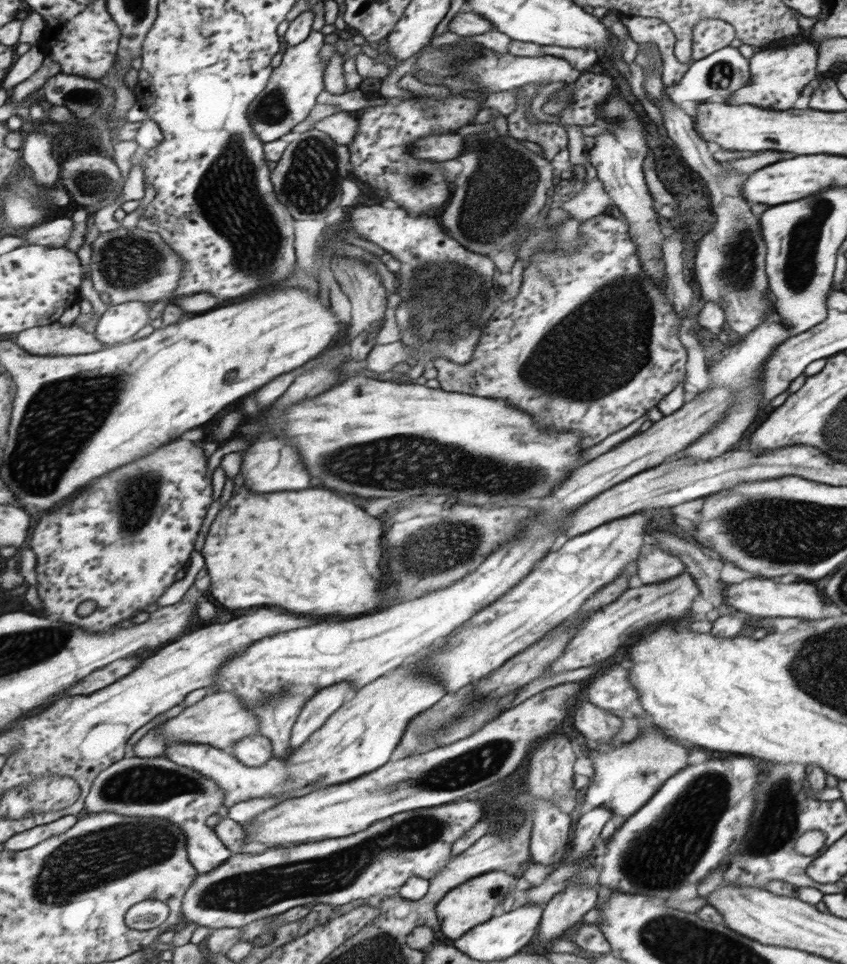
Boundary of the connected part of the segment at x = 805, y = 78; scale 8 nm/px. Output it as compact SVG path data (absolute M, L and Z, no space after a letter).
M812 38L798 40L796 44L782 48L756 49L750 60L750 82L734 91L725 101L728 105L750 104L762 109L791 110L803 106L806 88L819 80L818 76L819 44Z

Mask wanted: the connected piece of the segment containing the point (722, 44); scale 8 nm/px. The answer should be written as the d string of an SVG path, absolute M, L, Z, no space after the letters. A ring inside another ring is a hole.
M705 18L693 31L693 61L729 46L735 39L734 27L725 20Z

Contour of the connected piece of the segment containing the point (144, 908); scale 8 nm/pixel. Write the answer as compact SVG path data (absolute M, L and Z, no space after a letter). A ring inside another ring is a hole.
M150 899L132 906L124 921L136 930L152 930L162 926L170 916L171 908L167 902Z

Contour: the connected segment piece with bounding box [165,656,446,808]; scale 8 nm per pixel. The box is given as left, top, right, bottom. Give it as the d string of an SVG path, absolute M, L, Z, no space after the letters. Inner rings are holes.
M418 656L418 660L411 658L405 667L398 667L357 689L345 706L332 715L326 726L285 759L275 756L262 766L250 766L232 754L231 750L211 744L186 742L172 742L165 756L216 780L226 790L225 804L228 808L256 798L301 798L328 786L352 782L384 767L412 720L444 698L446 684L424 672L419 658L421 656Z

